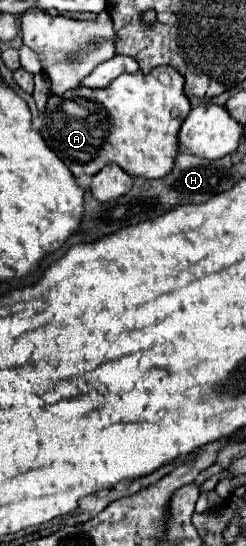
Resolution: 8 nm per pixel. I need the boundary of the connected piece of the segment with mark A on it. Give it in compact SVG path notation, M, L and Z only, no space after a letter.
M159 66L149 74L143 74L141 70L135 74L123 74L103 90L75 88L63 96L51 96L43 114L41 136L47 146L69 166L75 178L83 174L93 176L109 162L119 164L129 176L163 178L175 166L175 158L179 154L179 128L189 112L191 102L183 92L183 76L175 72L175 68Z

